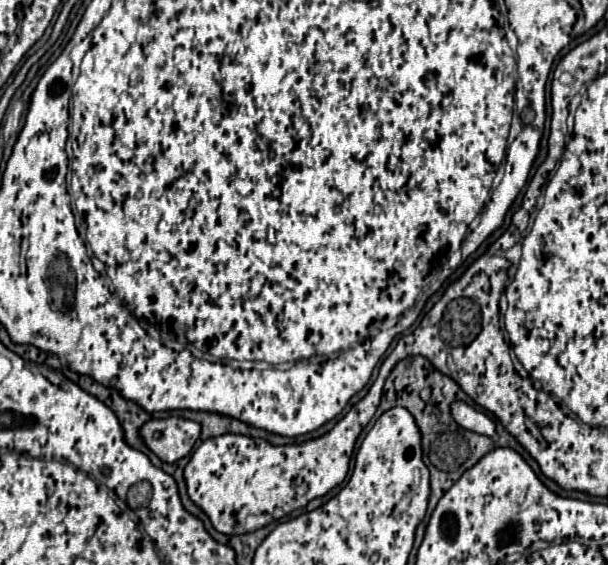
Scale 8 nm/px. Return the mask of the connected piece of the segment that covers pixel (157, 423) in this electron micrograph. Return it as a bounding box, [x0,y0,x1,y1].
[141,418,201,462]

